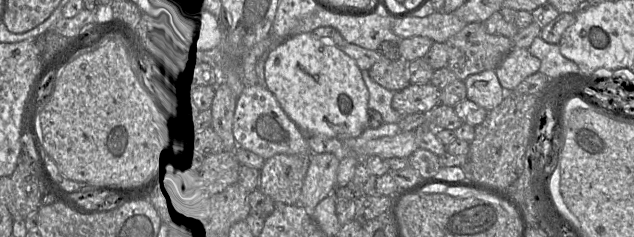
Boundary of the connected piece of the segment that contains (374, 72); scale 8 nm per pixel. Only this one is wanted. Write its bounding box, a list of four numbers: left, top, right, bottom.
[369,59,409,92]

